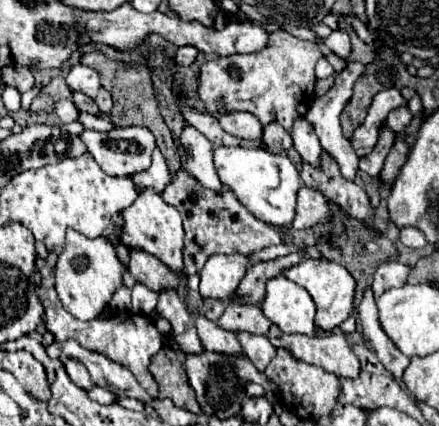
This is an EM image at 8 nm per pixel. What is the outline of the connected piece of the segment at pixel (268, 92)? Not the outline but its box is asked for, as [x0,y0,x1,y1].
[200,31,322,129]

